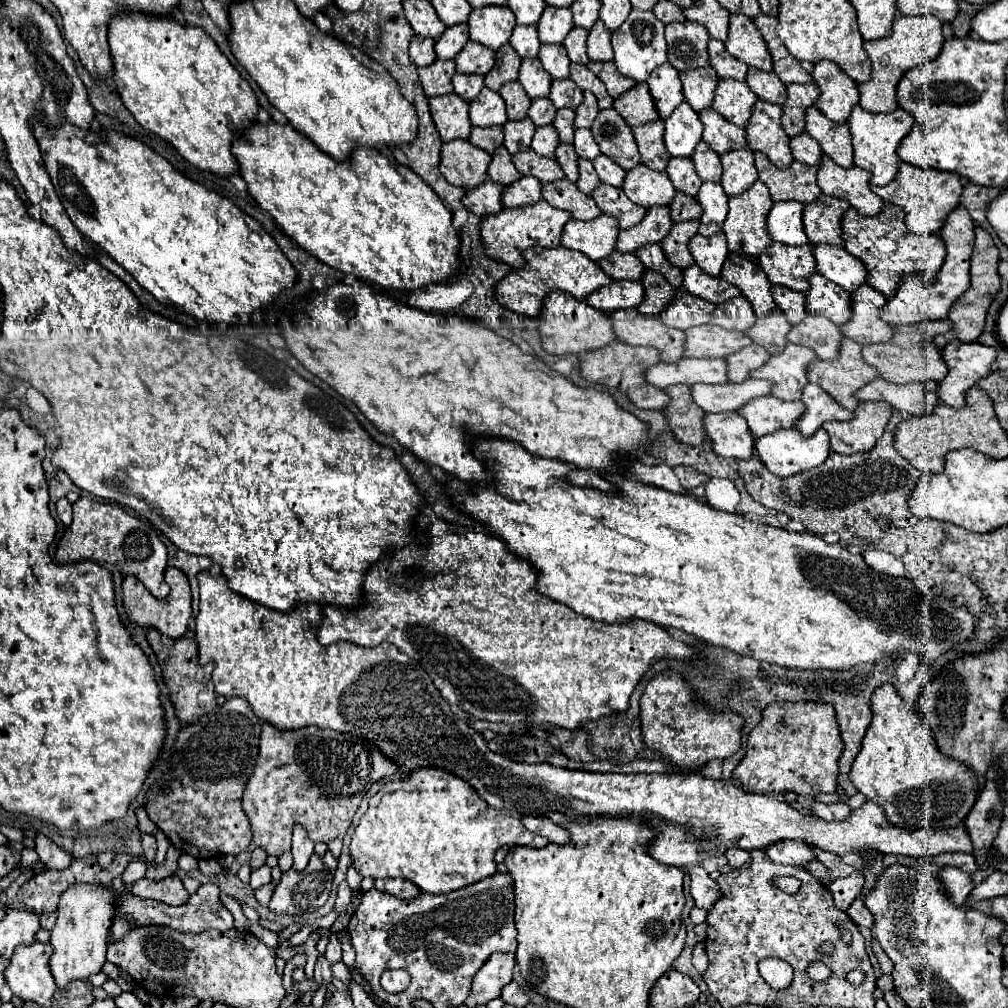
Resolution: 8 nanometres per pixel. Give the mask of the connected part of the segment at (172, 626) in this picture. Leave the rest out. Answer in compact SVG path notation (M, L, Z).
M178 568L166 570L166 582L172 586L172 592L166 600L154 598L142 582L138 582L134 576L124 576L122 582L122 606L126 610L126 616L130 622L142 626L142 628L156 628L160 634L166 634L168 638L180 638L188 630L188 620L192 616L192 594L188 578Z

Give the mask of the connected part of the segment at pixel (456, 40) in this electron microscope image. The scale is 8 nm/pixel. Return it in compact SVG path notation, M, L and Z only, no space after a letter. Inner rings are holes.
M456 24L444 30L444 34L436 40L436 56L442 60L456 58L456 54L468 42L468 24Z

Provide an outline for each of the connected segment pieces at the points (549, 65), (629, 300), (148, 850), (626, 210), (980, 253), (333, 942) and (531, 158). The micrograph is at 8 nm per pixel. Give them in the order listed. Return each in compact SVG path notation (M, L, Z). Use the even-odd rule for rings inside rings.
M548 44L540 48L538 54L544 70L552 76L552 78L568 78L568 70L570 70L570 60L566 56L566 48L562 44Z
M612 280L608 286L586 296L584 302L602 312L636 308L642 302L642 284L632 280Z
M142 834L142 850L146 862L152 862L156 856L156 838L152 834Z
M600 184L592 192L592 200L598 204L598 208L604 214L614 216L622 230L636 226L642 220L642 216L646 214L646 210L642 206L636 206L634 202L626 200L626 196L620 188L614 188L614 186L608 186L608 184Z
M976 226L974 232L976 232L976 240L974 240L974 252L972 252L972 258L970 258L970 288L952 304L952 308L948 312L948 320L952 322L950 332L932 338L932 344L936 348L944 348L944 344L948 344L952 338L958 338L962 342L976 342L978 336L984 330L986 310L988 310L994 294L1000 290L998 250L996 250L996 246L992 242L992 236L982 226Z
M330 932L328 936L328 946L326 946L326 958L330 960L330 964L338 962L342 958L342 948L340 948L340 940Z
M526 150L526 152L514 154L514 156L512 156L512 162L514 162L514 166L516 166L516 170L518 170L520 174L524 174L524 176L526 176L526 174L536 176L542 184L564 178L564 172L562 172L562 168L556 164L554 158L538 156L534 150Z

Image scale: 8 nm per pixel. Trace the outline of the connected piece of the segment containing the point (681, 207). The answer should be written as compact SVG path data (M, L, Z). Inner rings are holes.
M676 192L670 208L670 218L674 222L686 222L686 220L698 220L702 216L702 208L692 196L684 196L682 192Z

